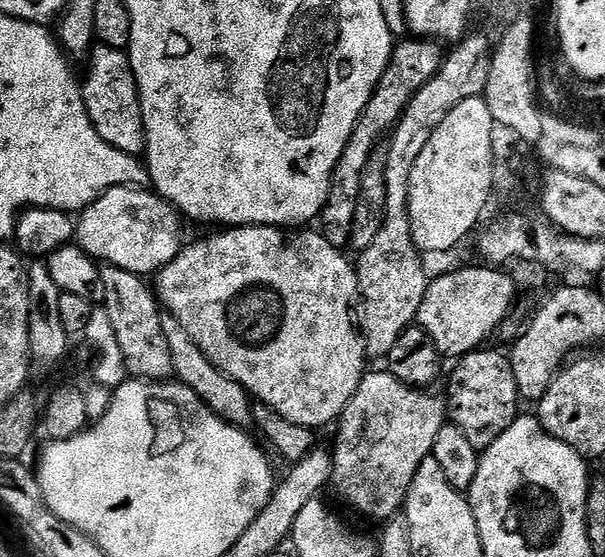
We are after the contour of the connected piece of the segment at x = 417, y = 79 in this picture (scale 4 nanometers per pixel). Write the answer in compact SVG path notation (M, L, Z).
M408 37L397 42L392 49L392 56L366 105L362 109L362 117L358 117L358 125L354 125L354 133L350 141L346 141L346 149L342 149L342 157L332 174L332 188L324 210L318 216L319 230L330 241L330 245L344 249L349 246L354 225L354 209L358 209L358 193L362 173L370 161L373 151L377 150L380 138L387 136L403 116L408 103L416 95L420 87L439 73L442 64L439 42Z

